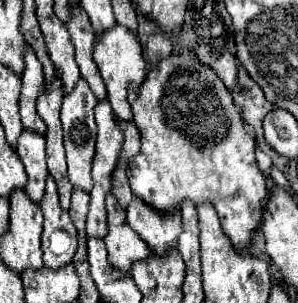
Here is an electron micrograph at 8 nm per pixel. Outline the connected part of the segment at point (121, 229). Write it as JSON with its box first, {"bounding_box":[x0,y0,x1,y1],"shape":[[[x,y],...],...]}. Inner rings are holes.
{"bounding_box":[104,193,150,273],"shape":[[[108,193],[108,235],[104,237],[108,249],[108,261],[120,273],[130,273],[134,261],[146,261],[150,255],[146,243],[128,227],[126,211],[118,205],[118,201]]]}

